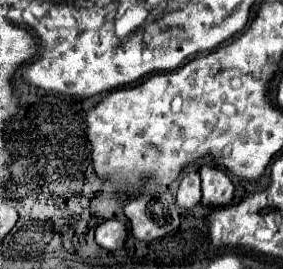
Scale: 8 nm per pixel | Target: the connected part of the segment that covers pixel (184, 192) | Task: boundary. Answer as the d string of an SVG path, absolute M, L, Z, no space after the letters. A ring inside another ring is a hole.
M187 172L181 178L181 184L177 188L177 204L183 208L191 208L201 200L201 182L199 182L199 174L197 172Z

